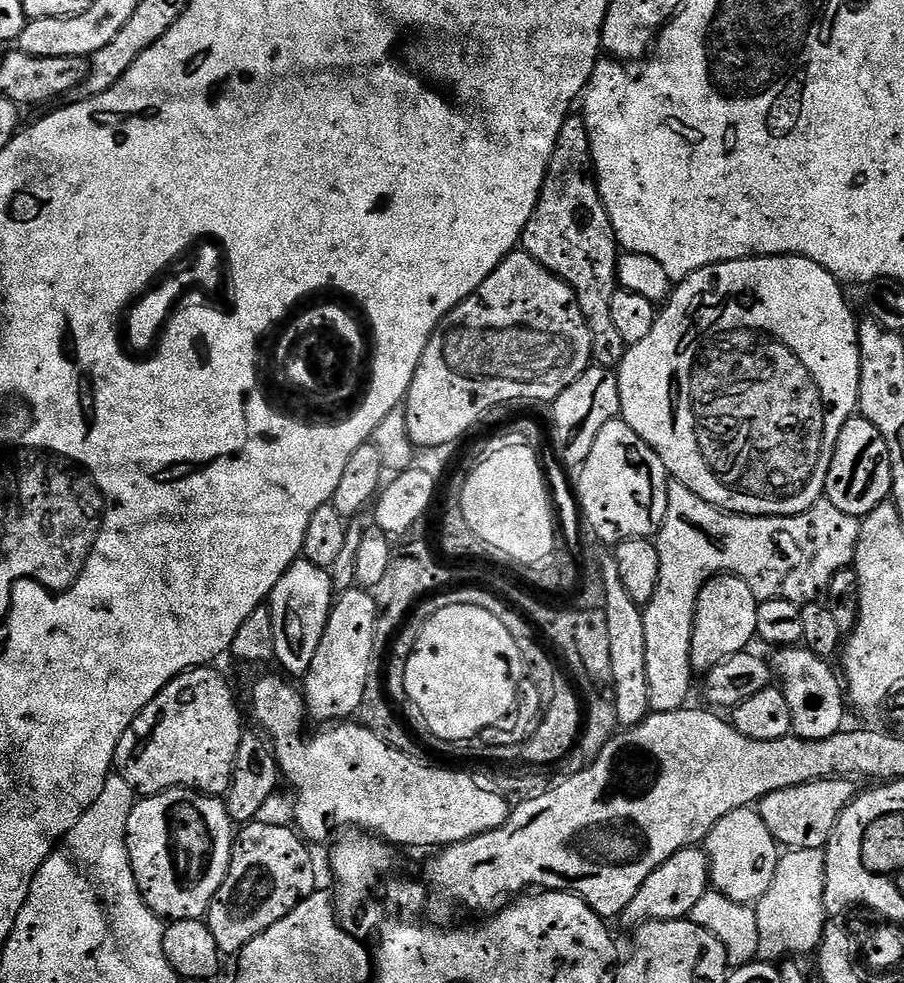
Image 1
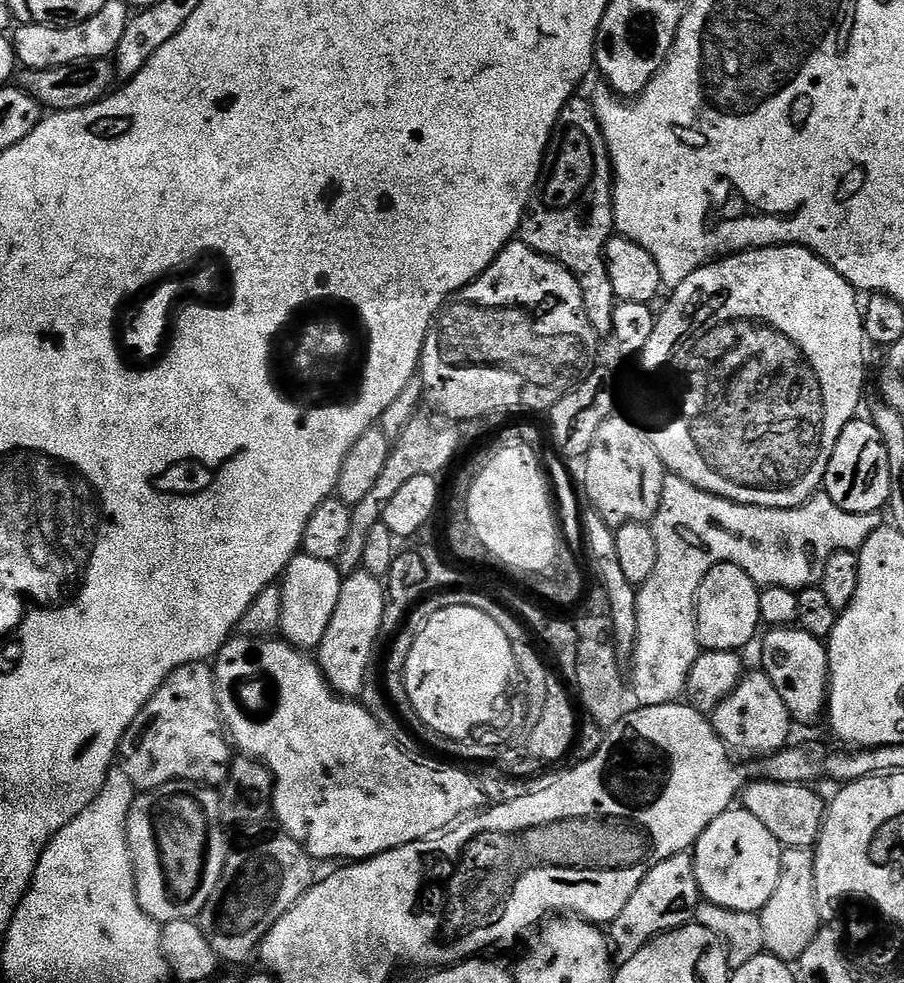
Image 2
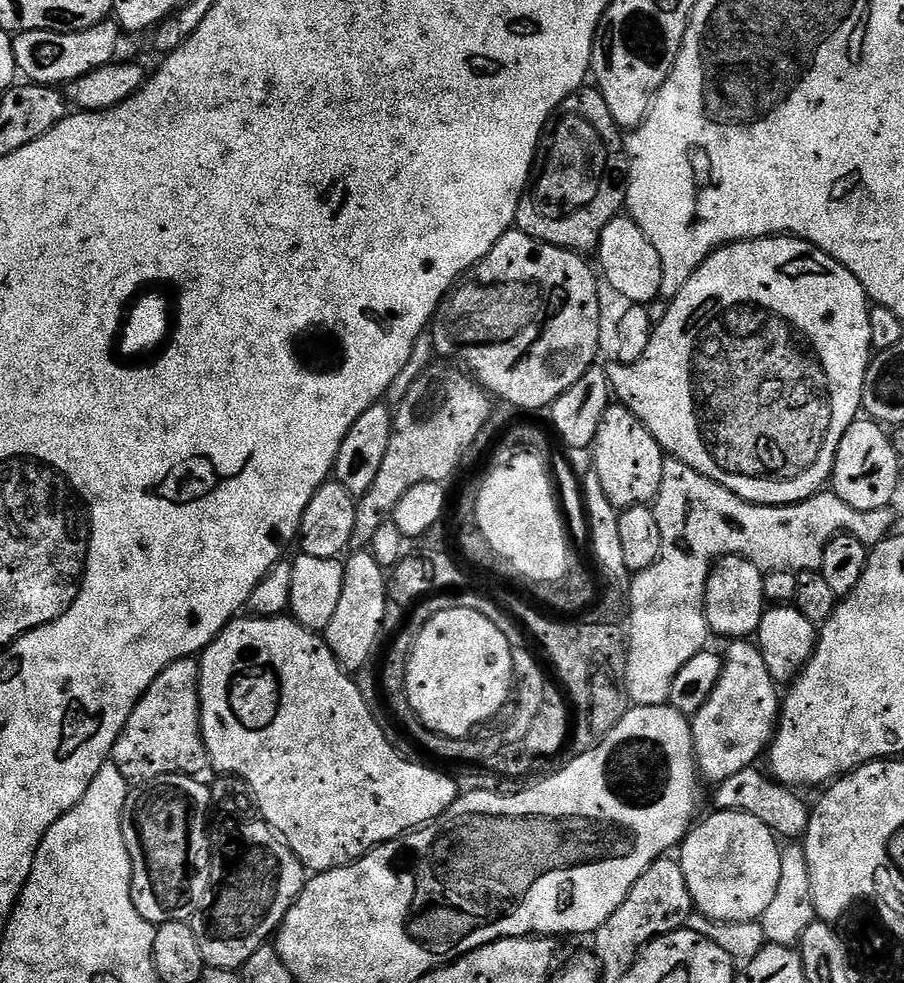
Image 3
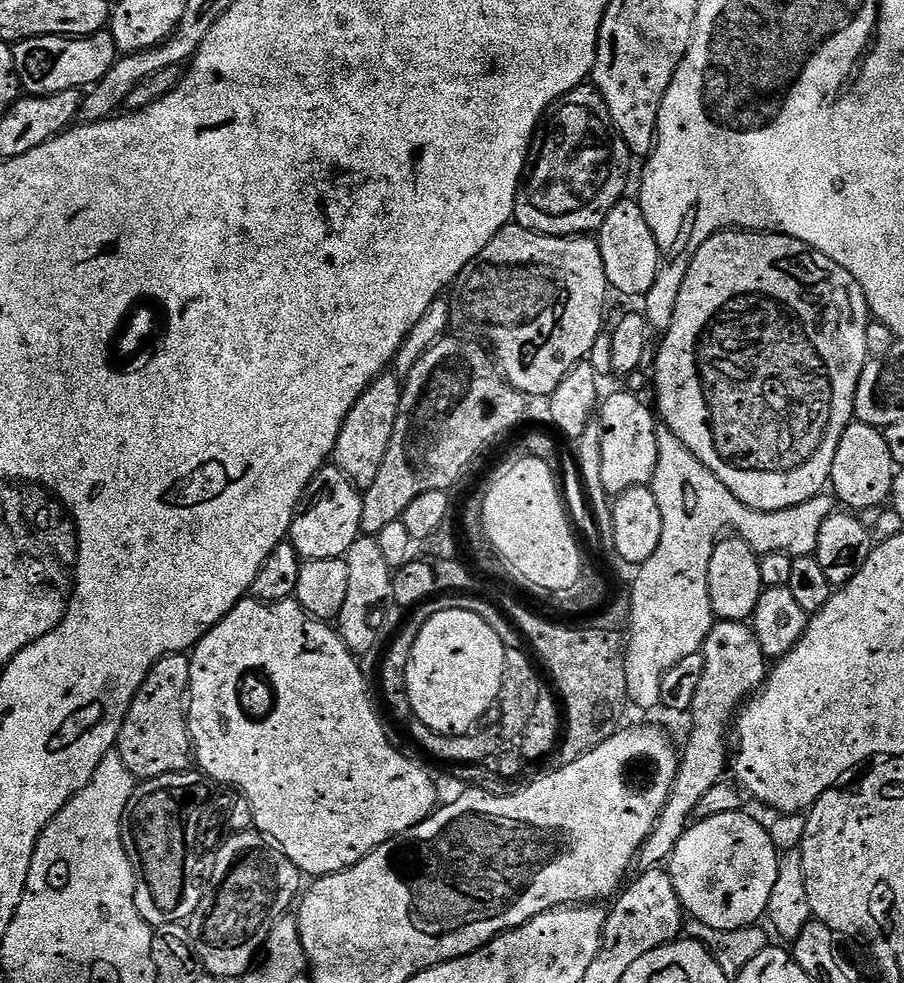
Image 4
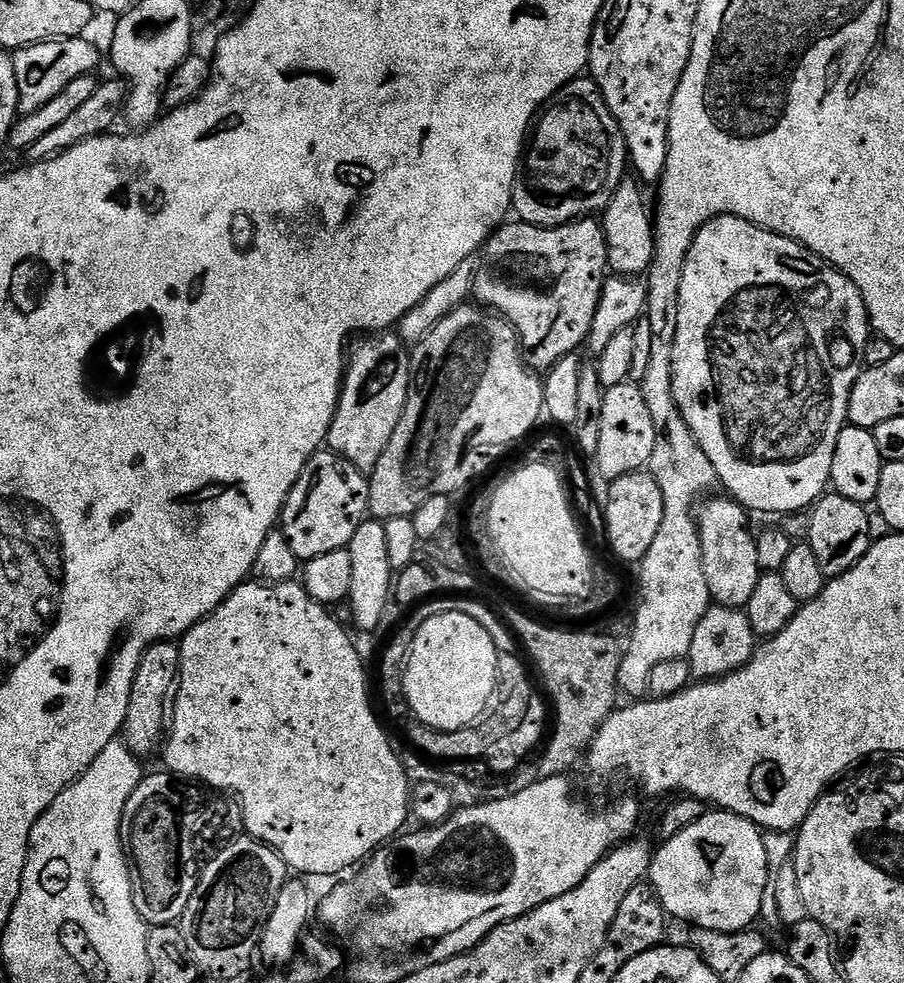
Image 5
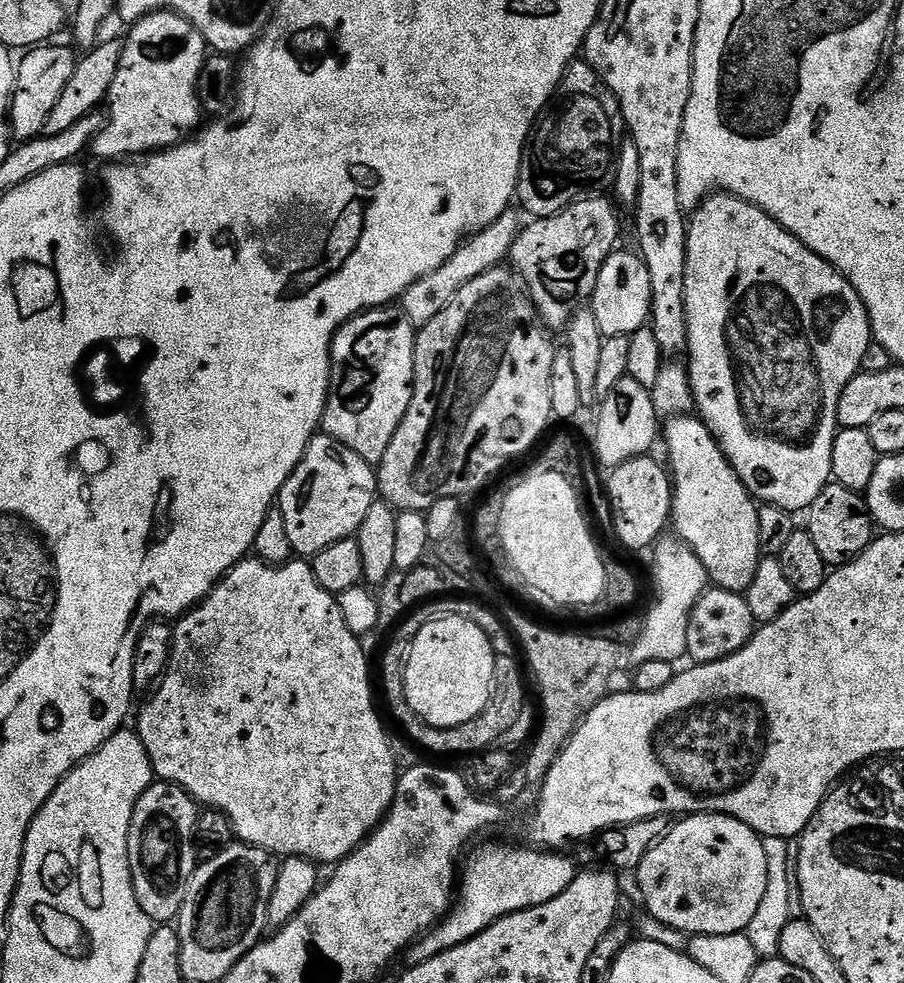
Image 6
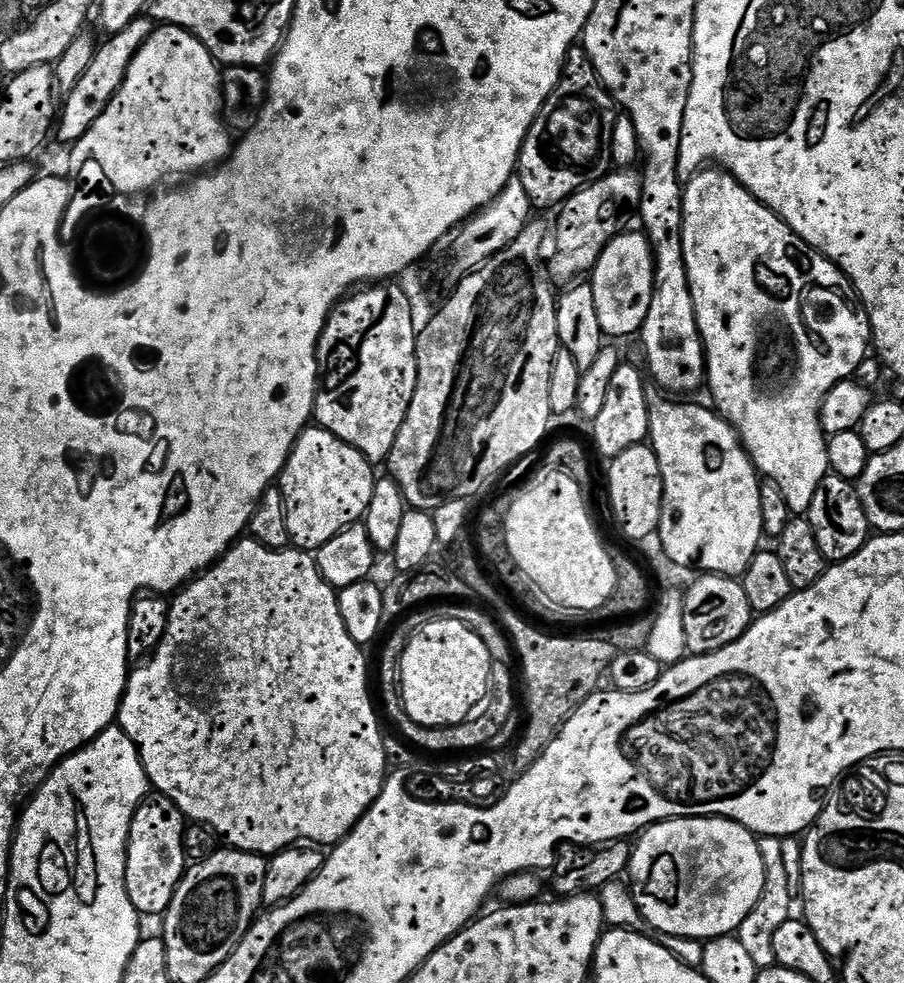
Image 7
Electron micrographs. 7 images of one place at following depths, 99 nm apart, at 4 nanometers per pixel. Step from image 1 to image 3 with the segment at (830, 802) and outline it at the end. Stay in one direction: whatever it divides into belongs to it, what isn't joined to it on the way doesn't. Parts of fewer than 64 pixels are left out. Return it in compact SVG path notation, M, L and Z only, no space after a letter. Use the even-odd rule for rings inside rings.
M753 766L746 770L738 770L734 778L726 778L715 785L716 793L712 800L715 807L720 810L730 812L745 812L754 814L758 822L766 822L770 830L780 838L800 838L804 831L808 829L808 817L810 815L809 805L804 805L795 796L791 787L776 783L771 775L759 772L759 767ZM788 836L788 837L784 837Z

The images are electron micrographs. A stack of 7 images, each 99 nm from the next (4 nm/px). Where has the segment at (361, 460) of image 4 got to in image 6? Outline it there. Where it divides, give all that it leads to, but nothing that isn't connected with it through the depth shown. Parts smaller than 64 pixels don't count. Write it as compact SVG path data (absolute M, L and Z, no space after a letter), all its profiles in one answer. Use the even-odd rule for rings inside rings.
M385 306L382 308L369 308L368 311L360 313L359 316L352 317L347 324L342 325L337 330L336 337L332 340L332 376L328 380L328 401L324 407L322 432L325 436L335 438L342 446L354 450L354 454L358 454L358 458L362 458L365 462L373 466L378 466L382 462L382 458L386 454L386 446L390 446L390 438L394 438L394 430L398 430L398 426L402 422L402 418L406 418L406 410L410 406L412 384L416 381L416 375L414 374L416 333L417 329L412 326L404 311L401 311L396 306Z

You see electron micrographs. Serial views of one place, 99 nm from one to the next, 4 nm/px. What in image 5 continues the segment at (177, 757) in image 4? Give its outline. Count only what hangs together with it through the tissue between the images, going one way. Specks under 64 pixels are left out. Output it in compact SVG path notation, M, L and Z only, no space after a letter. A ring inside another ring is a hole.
M160 640L145 650L130 690L130 706L126 710L122 739L128 748L141 758L151 752L159 753L170 724L170 709L176 699L180 683L180 645L170 640Z

